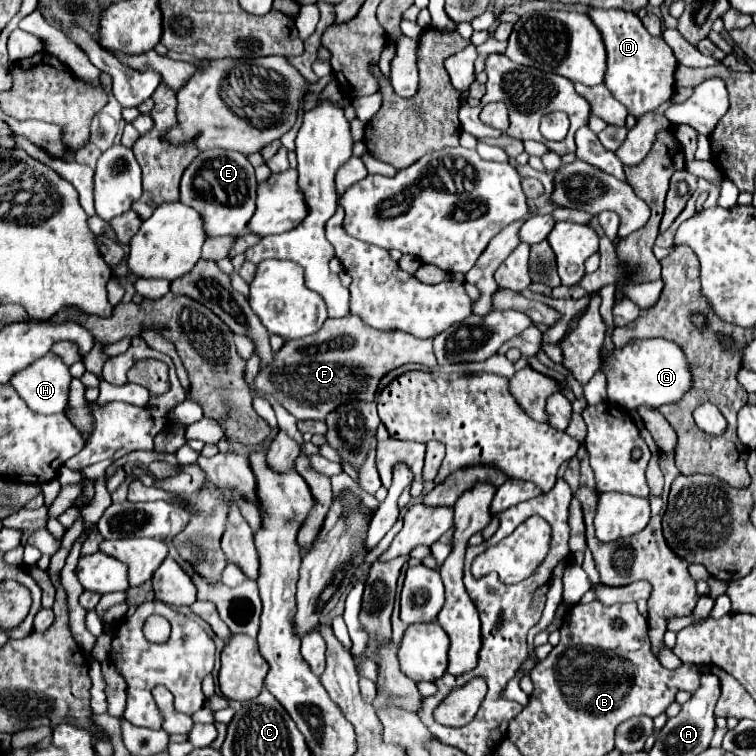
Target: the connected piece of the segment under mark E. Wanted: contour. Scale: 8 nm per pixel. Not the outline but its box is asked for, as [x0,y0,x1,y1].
[180,151,256,237]

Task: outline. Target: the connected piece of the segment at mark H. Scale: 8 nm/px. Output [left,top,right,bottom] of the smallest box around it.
[10,353,70,415]

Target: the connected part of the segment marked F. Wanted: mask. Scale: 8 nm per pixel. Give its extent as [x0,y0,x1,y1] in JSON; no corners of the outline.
[254,315,436,419]

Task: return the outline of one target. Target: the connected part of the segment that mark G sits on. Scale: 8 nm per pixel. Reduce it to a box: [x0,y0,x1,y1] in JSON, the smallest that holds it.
[600,339,690,413]

